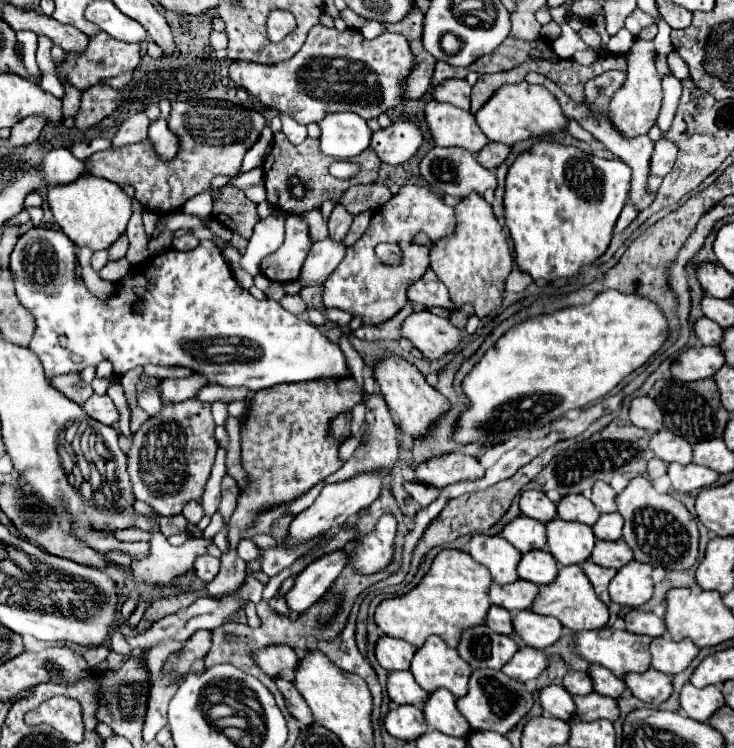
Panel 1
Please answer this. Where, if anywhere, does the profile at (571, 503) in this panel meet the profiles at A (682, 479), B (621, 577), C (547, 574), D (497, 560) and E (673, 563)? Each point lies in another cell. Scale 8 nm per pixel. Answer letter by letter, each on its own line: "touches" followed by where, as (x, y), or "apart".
A: apart
B: apart
C: apart
D: apart
E: touches (595, 505)

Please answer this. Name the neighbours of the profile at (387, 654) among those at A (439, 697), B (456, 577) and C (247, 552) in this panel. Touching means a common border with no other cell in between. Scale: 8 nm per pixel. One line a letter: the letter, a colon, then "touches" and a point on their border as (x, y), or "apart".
A: apart
B: touches (400, 639)
C: apart

